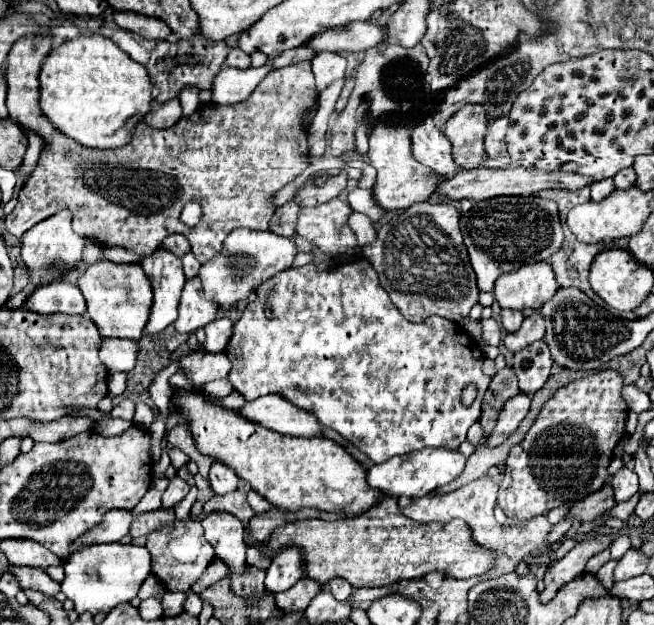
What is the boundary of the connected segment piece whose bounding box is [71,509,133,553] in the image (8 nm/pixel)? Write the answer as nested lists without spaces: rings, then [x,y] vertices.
[[[125,509],[107,511],[107,515],[103,517],[103,521],[101,521],[99,525],[95,525],[95,529],[83,533],[83,537],[79,537],[79,539],[71,545],[71,553],[75,553],[75,549],[79,549],[79,545],[119,541],[121,537],[125,537],[125,535],[129,533],[131,521],[133,521],[131,511],[125,511]]]

